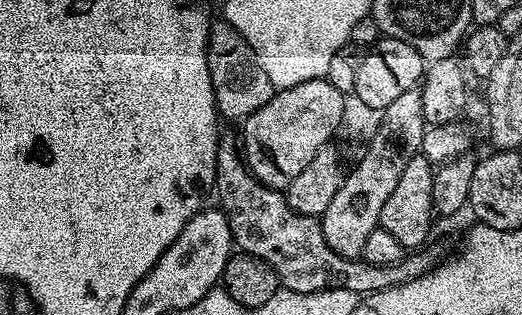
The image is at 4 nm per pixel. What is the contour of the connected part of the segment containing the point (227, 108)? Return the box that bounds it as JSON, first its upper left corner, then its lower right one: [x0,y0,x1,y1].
[207,18,277,122]

